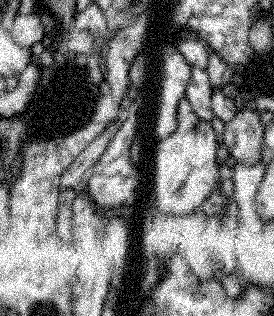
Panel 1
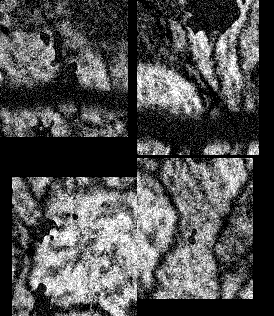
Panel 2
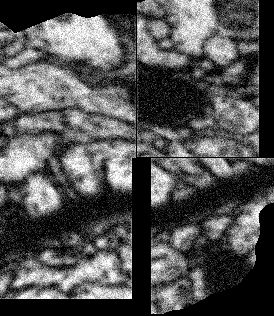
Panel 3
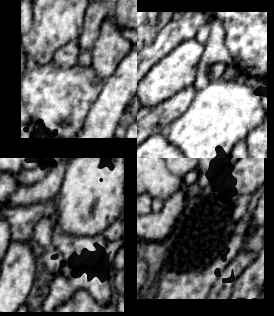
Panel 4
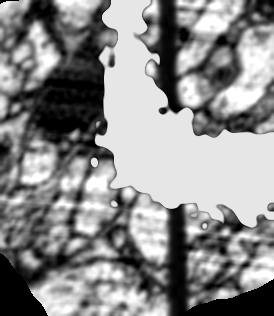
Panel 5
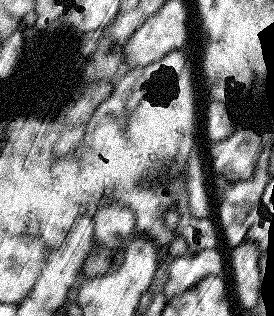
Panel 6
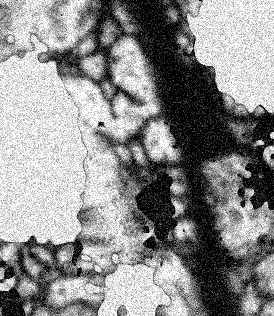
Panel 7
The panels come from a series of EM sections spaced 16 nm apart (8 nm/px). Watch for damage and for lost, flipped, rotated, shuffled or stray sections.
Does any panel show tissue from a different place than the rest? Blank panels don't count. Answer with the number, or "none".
2

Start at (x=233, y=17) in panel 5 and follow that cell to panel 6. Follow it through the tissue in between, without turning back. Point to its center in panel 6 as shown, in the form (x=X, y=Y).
(x=50, y=290)

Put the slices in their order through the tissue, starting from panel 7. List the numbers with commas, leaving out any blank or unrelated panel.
7, 6, 5, 4, 3, 1

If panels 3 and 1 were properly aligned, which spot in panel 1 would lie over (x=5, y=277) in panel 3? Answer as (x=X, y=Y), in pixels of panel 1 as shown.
(x=221, y=273)

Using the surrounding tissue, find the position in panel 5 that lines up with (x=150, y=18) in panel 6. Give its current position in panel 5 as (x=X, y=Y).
(x=79, y=200)

